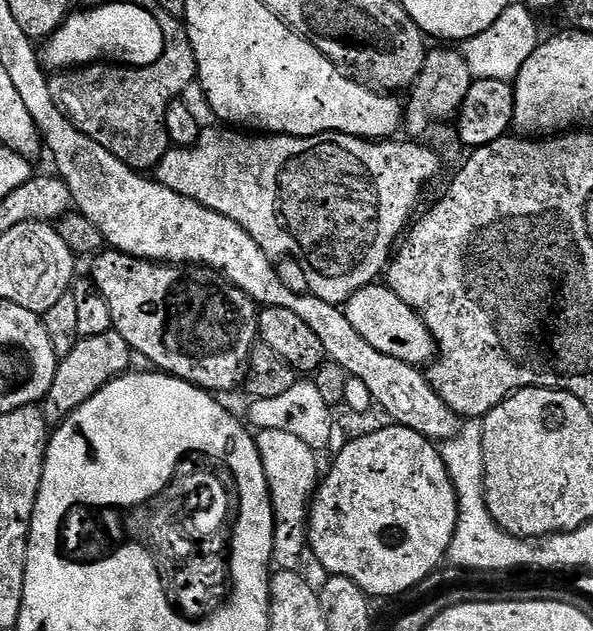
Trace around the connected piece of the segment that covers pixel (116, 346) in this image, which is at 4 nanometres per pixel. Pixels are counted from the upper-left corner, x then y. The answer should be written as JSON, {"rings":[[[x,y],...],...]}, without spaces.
{"rings":[[[118,332],[95,334],[95,338],[80,338],[75,350],[67,354],[58,363],[55,370],[55,382],[51,382],[51,390],[45,395],[43,411],[45,421],[51,426],[62,424],[87,398],[91,398],[105,384],[109,384],[117,376],[130,371],[130,362],[134,354],[129,344]]]}

